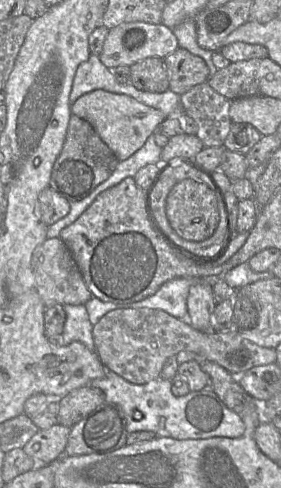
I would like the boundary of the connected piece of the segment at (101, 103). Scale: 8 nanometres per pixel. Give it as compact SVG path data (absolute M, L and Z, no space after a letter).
M94 90L82 95L71 105L71 112L94 127L119 161L126 160L137 152L167 118L160 110L140 103L130 96L105 90Z

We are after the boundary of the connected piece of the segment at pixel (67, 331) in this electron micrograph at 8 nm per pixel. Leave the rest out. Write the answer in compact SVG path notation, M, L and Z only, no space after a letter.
M84 304L63 305L66 313L66 320L62 332L62 344L56 346L66 346L71 342L78 341L84 344L90 351L95 352L95 343L93 340L93 325Z

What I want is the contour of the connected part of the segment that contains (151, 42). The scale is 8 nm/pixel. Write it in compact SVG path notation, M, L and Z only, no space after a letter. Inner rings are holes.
M124 23L109 29L109 33L104 41L102 52L99 57L107 68L114 69L118 66L131 66L148 57L159 57L164 59L178 47L178 40L173 33L173 29L168 28L162 23Z

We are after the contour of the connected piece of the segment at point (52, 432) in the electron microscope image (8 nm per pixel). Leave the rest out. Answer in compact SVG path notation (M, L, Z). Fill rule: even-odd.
M60 424L39 430L22 448L37 465L49 465L65 455L70 428Z

